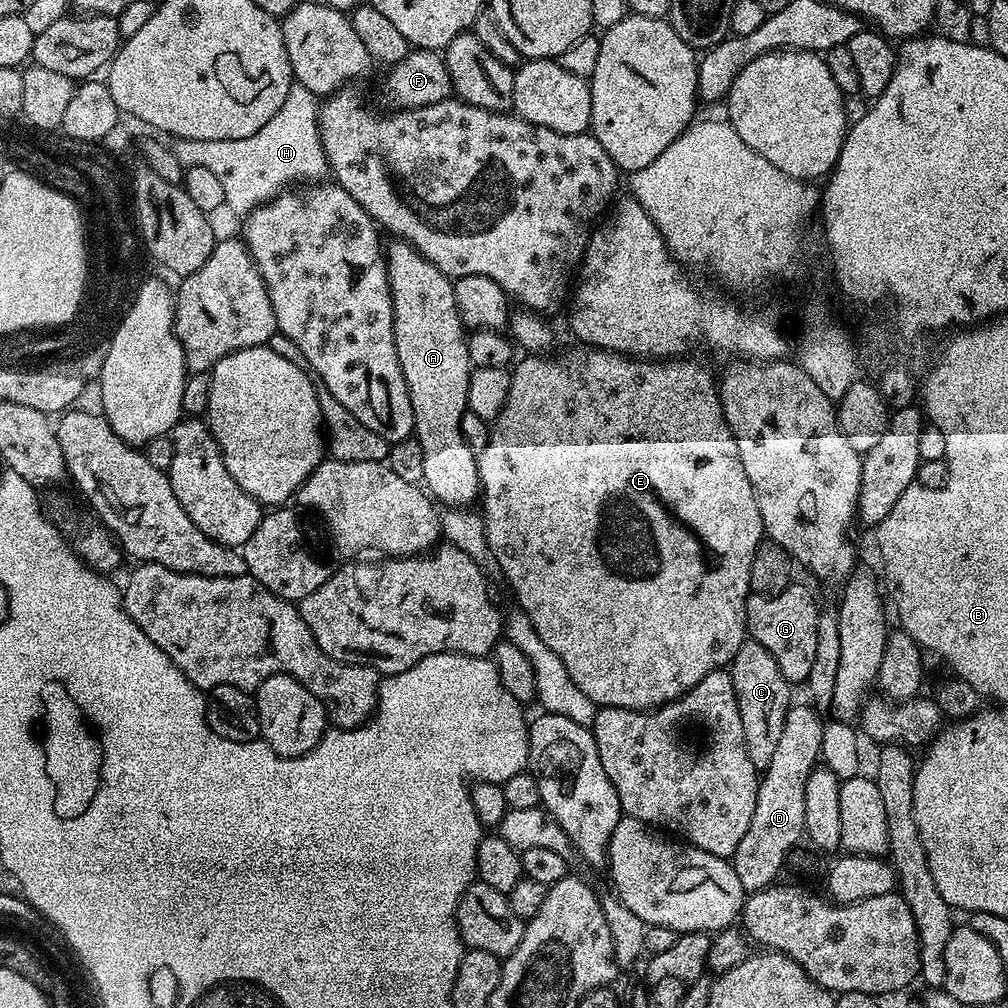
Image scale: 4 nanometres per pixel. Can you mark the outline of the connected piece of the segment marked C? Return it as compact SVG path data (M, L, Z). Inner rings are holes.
M751 638L745 639L744 645L732 659L730 671L734 682L734 694L738 698L738 714L742 718L746 754L750 754L750 762L754 762L758 770L763 770L770 766L770 758L774 758L774 750L782 739L782 726L786 726L786 714L794 700L793 689L788 679L782 674L782 670L778 670L778 662L774 662L770 650L766 650L766 646L762 646L757 640Z

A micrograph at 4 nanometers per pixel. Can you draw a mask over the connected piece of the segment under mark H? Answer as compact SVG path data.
M293 81L278 114L249 138L176 140L171 150L183 169L203 166L213 171L225 190L227 211L242 218L295 185L292 184L295 181L314 184L327 175L328 159L321 144L319 105L319 99L312 91Z

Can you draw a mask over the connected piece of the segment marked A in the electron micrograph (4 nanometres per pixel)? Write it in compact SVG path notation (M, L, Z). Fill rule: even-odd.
M396 238L391 242L386 248L386 263L392 291L392 329L414 410L414 437L422 446L422 484L433 501L468 508L480 496L477 453L466 446L460 429L462 414L468 411L473 366L466 329L456 309L453 281L404 240Z

